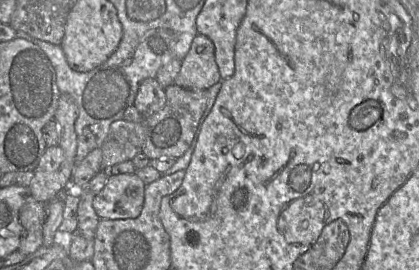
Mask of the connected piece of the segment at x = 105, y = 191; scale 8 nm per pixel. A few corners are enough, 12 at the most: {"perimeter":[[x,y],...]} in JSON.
{"perimeter":[[136,173],[109,175],[93,199],[100,219],[137,218],[145,186]]}

